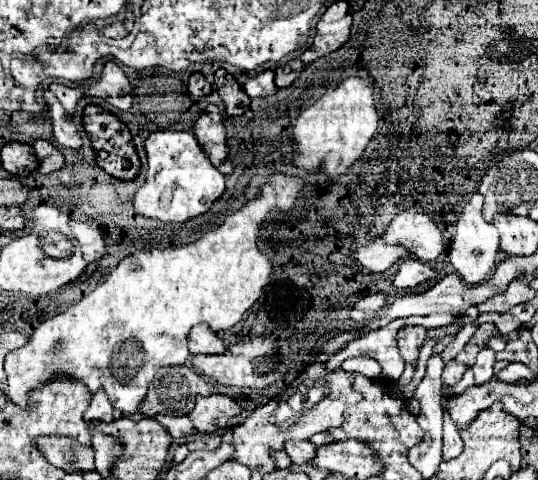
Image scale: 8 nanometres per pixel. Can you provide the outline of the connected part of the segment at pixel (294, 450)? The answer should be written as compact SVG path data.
M288 440L288 442L284 444L284 452L290 456L292 462L304 464L304 462L308 462L308 460L314 456L316 446L314 446L312 442L308 442L308 440L300 440L300 442Z

